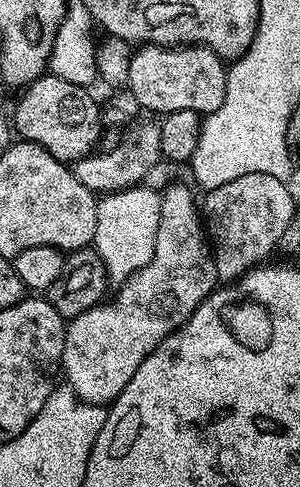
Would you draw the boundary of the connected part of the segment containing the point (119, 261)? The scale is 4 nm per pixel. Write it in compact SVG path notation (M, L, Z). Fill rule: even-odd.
M144 184L105 195L99 201L96 236L92 246L104 260L107 275L111 279L131 278L138 269L146 266L156 248L161 207L162 199L159 191L150 189Z

